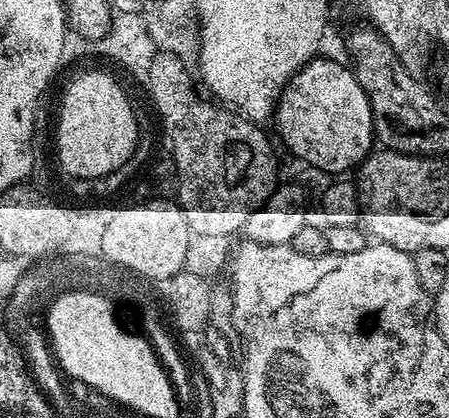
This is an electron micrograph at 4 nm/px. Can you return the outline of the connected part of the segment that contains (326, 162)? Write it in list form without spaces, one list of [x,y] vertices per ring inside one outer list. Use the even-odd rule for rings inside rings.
[[[313,57],[280,92],[274,124],[285,149],[302,162],[320,171],[348,173],[359,168],[374,147],[370,101],[351,66],[320,58]]]

